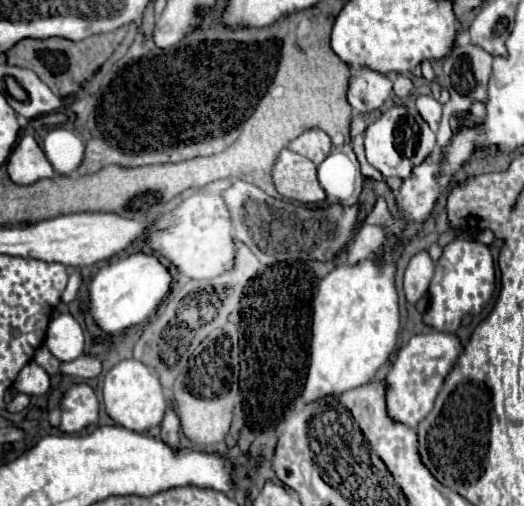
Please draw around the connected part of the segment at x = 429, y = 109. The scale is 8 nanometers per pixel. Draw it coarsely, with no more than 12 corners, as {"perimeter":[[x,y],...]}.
{"perimeter":[[418,96],[416,108],[438,132],[442,104],[432,96]]}

